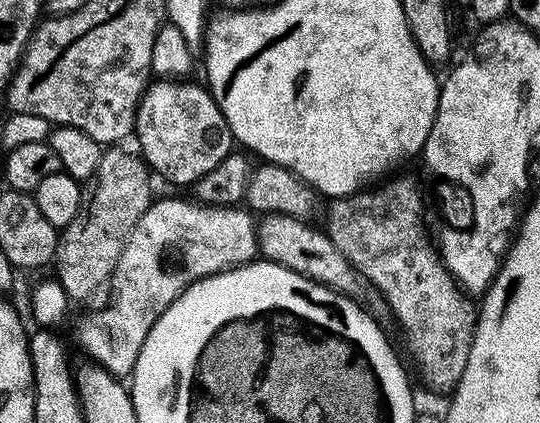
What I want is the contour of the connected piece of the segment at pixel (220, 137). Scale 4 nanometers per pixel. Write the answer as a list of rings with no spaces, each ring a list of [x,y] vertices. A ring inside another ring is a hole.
[[[155,79],[147,84],[138,113],[134,132],[142,147],[140,156],[151,173],[163,176],[170,184],[192,186],[208,170],[216,170],[232,151],[230,127],[213,96],[201,83],[184,84],[181,79]]]

